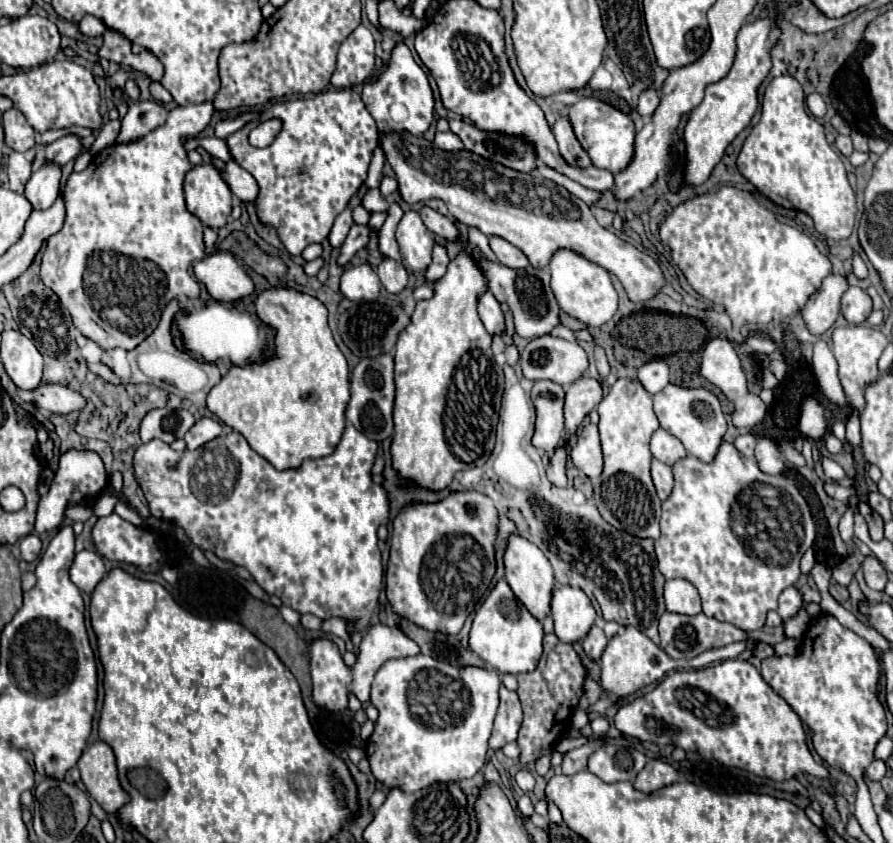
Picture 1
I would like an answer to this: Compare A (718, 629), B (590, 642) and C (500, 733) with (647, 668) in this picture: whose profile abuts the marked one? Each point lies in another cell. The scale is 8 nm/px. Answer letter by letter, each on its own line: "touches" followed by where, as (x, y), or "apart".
A: touches (668, 654)
B: touches (604, 650)
C: apart

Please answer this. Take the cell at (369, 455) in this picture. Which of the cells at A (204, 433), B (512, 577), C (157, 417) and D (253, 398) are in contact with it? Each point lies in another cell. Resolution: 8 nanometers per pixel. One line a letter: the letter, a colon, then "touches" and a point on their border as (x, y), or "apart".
A: touches (203, 444)
B: apart
C: touches (157, 438)
D: touches (291, 468)

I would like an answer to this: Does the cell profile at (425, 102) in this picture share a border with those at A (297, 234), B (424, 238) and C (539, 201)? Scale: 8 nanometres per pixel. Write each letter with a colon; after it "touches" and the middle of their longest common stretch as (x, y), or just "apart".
A: touches (369, 111)
B: apart
C: touches (402, 130)

